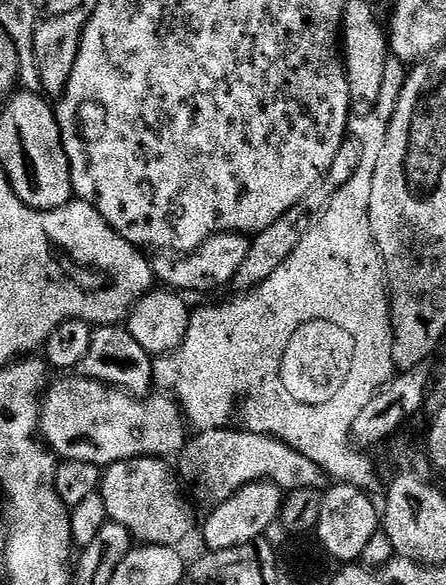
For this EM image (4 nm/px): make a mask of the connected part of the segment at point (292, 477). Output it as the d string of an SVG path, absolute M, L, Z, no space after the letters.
M217 428L212 431L195 433L187 439L182 451L177 455L178 466L176 472L179 481L187 490L191 501L200 504L204 510L222 505L232 495L238 493L246 485L254 484L258 480L268 480L277 485L284 492L292 489L317 488L323 489L328 482L326 472L316 466L310 458L300 455L298 451L292 450L282 440L272 436L258 435L255 432L248 432L243 428Z

